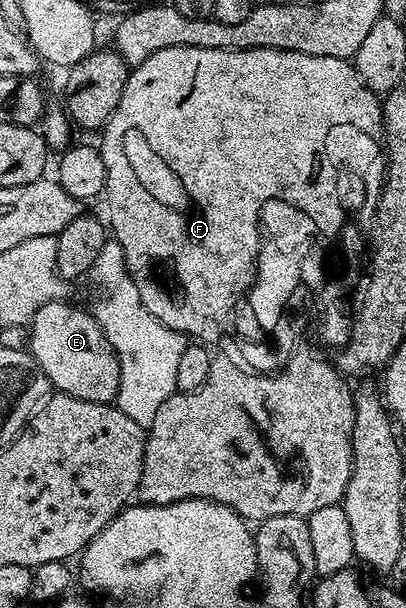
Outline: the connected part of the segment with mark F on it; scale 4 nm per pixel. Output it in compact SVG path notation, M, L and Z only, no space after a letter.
M173 45L149 53L139 65L133 66L126 74L120 103L101 130L100 148L106 168L104 198L106 209L110 212L108 229L113 240L118 241L124 251L130 278L136 283L136 291L140 291L144 307L148 307L148 311L156 315L160 323L186 334L187 338L202 343L219 340L222 337L222 321L232 295L237 295L244 283L255 281L254 213L258 209L258 201L274 193L283 193L304 203L308 194L303 181L310 178L312 171L316 171L318 160L324 159L324 155L360 159L370 165L374 149L384 149L382 106L379 94L369 89L353 64L344 57L308 55L287 49L209 49L195 45Z

